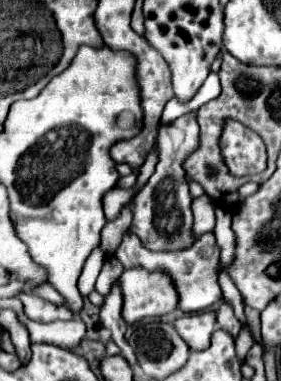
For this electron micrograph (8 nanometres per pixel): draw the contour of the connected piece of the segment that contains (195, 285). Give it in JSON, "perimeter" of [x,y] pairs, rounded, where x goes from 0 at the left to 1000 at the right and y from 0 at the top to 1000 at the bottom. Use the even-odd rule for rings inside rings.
{"perimeter":[[[456,609],[441,617],[409,675],[431,685],[441,706],[477,701],[516,701],[523,711],[580,711],[609,727],[637,795],[630,811],[651,822],[701,822],[722,811],[744,811],[751,801],[765,801],[772,790],[786,790],[786,759],[772,743],[772,701],[779,701],[779,648],[765,638],[765,617],[758,612],[722,612],[687,648],[658,654],[658,659],[630,659],[630,664],[544,664],[530,654],[516,654],[502,643],[502,633]]]}

